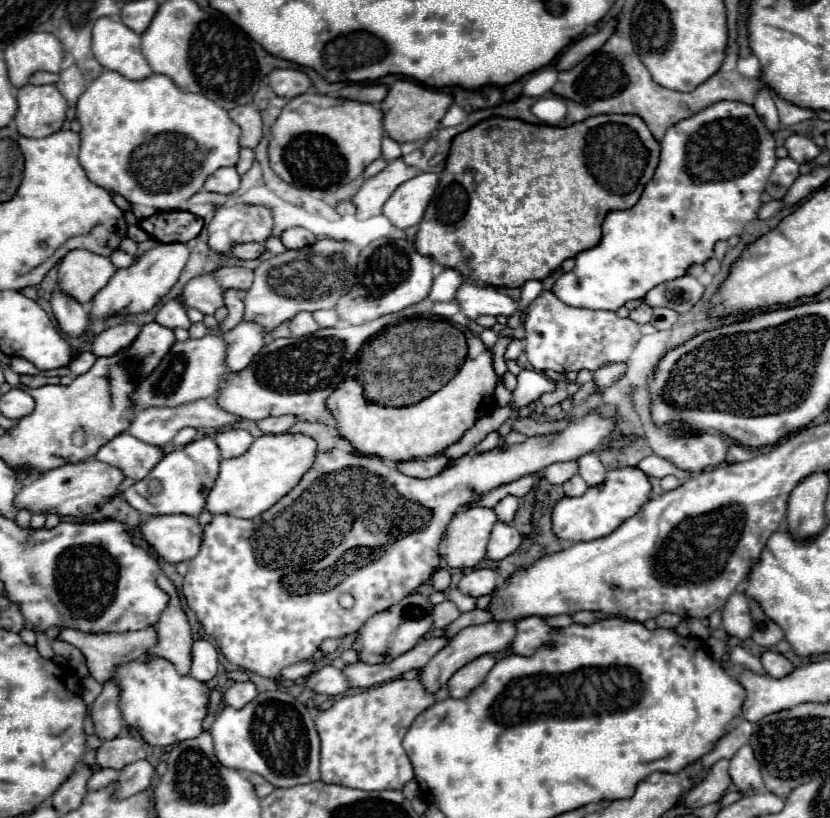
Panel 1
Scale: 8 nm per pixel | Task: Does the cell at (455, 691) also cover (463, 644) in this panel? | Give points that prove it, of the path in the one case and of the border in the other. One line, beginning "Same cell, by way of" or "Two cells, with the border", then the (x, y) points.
Two cells, with the border (447, 685), (452, 674), (462, 668), (464, 664), (484, 654), (494, 655)

